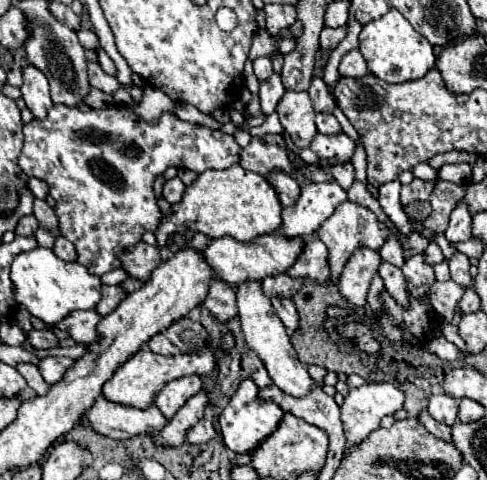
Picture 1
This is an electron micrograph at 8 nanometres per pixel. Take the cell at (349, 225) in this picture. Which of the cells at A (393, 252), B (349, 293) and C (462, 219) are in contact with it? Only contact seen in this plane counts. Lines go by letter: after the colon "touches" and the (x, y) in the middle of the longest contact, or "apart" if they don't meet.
A: touches (388, 236)
B: touches (353, 255)
C: apart

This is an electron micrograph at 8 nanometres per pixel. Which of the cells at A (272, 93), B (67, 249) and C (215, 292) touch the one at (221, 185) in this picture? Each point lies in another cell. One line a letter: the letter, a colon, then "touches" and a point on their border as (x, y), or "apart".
A: apart
B: apart
C: apart

